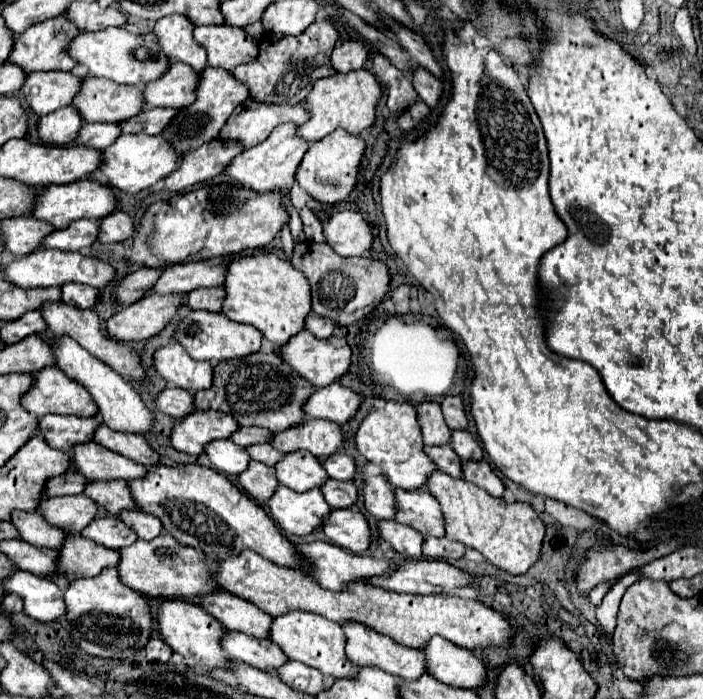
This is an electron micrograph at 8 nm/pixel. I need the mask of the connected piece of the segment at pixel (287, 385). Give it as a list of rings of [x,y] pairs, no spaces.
[[[256,352],[246,356],[244,360],[224,360],[214,368],[212,388],[200,390],[194,394],[196,410],[220,410],[230,412],[240,426],[262,426],[270,432],[282,432],[292,428],[294,424],[304,422],[302,406],[314,394],[314,384],[306,378],[298,376],[280,356],[278,352]]]

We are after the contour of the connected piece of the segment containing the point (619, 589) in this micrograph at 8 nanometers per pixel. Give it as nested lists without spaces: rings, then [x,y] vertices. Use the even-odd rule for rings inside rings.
[[[628,574],[628,576],[624,576],[606,596],[604,596],[604,600],[602,600],[602,604],[598,606],[598,610],[596,610],[596,616],[598,616],[598,622],[600,622],[600,626],[602,626],[602,630],[608,634],[608,636],[612,636],[612,632],[614,632],[614,628],[616,628],[616,614],[618,614],[618,602],[620,602],[620,598],[624,596],[624,592],[626,592],[626,588],[628,586],[632,586],[634,582],[638,580],[638,576],[636,574]]]

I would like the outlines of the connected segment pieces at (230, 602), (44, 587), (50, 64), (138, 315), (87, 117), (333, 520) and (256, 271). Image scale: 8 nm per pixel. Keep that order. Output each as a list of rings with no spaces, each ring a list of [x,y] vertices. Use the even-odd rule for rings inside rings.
[[[218,592],[218,596],[202,598],[202,608],[210,612],[226,630],[236,630],[254,638],[270,638],[272,616],[258,606],[230,592]]]
[[[18,570],[10,580],[2,582],[2,588],[20,594],[24,598],[24,612],[34,620],[56,622],[66,618],[64,592],[54,584],[54,580]]]
[[[56,16],[46,22],[30,26],[24,34],[20,34],[14,42],[14,52],[10,54],[12,62],[18,62],[26,72],[36,70],[72,70],[78,62],[70,58],[68,46],[74,36],[78,36],[82,30],[74,26],[66,16]]]
[[[148,294],[108,320],[108,334],[120,342],[140,342],[160,334],[186,304],[186,294]]]
[[[86,78],[72,106],[78,108],[84,122],[122,122],[144,110],[144,90],[140,86],[122,86],[106,78]]]
[[[332,510],[324,522],[326,538],[354,554],[362,554],[370,546],[370,526],[362,512],[356,510]]]
[[[258,254],[234,260],[228,266],[224,290],[226,300],[222,312],[234,322],[256,326],[264,338],[280,346],[304,330],[304,320],[312,312],[310,284],[306,276],[298,272],[290,260],[282,260],[276,254]]]

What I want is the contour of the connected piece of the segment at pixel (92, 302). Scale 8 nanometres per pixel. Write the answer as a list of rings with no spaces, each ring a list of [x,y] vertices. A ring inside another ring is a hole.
[[[64,284],[62,286],[62,300],[66,304],[78,306],[78,308],[94,308],[98,304],[100,292],[84,286],[84,284]]]

